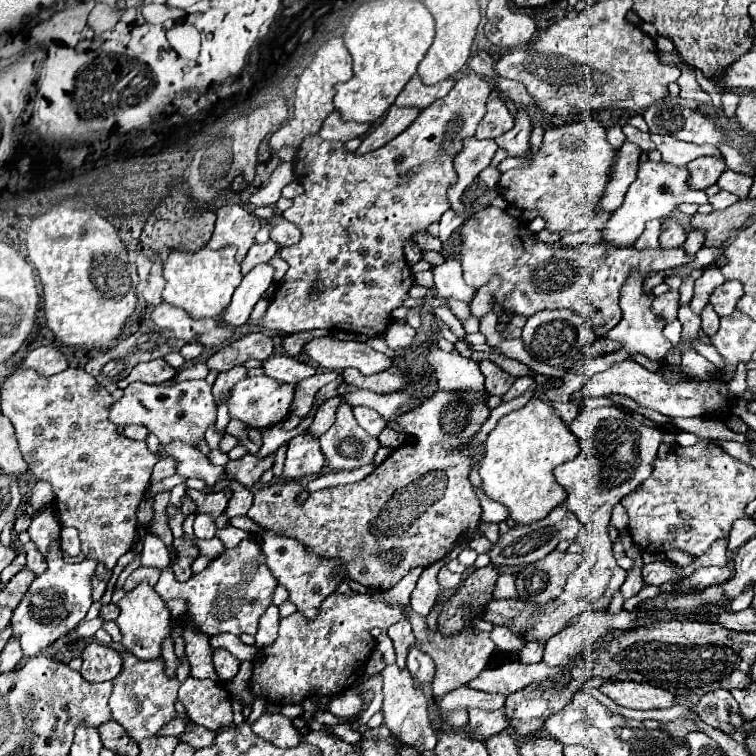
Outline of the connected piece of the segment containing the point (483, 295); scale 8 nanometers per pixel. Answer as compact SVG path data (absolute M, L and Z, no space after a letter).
M495 278L489 286L485 286L483 290L479 290L475 294L475 298L471 300L471 314L475 318L481 318L483 314L487 314L493 308L493 290L499 288L499 280Z

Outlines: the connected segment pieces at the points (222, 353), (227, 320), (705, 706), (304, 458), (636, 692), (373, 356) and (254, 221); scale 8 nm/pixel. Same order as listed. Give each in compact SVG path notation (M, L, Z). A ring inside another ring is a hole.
M255 332L223 346L209 358L207 366L217 372L227 372L233 366L239 366L251 358L263 362L271 356L271 352L273 352L273 340L261 332Z
M269 264L255 266L241 282L241 286L235 290L231 304L223 312L223 324L239 328L243 326L259 298L265 294L265 290L273 284L273 268Z
M715 690L713 694L705 694L697 706L699 718L723 732L729 732L743 725L739 713L739 706L731 693L727 690Z
M305 430L293 440L289 440L283 476L293 480L293 478L317 474L323 468L323 464L325 464L325 456L319 448L319 438L311 436L309 430Z
M605 682L599 688L605 696L609 696L617 706L635 708L635 710L653 710L653 708L671 708L675 704L675 696L655 688L651 684L637 682Z
M313 338L303 346L303 352L327 370L357 368L361 374L383 372L391 366L391 358L375 352L365 342L337 340L337 338Z
M225 204L217 208L215 232L207 242L207 248L217 250L225 246L237 246L237 262L241 262L249 252L259 228L261 224L255 214L241 208L239 204Z

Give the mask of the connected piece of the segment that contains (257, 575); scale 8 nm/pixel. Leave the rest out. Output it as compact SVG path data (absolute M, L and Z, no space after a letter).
M243 540L237 548L225 550L221 556L211 560L203 572L193 574L187 582L177 582L171 570L163 570L159 582L155 584L157 594L165 602L173 599L185 600L187 618L199 632L207 636L221 632L231 632L237 636L255 634L259 618L273 602L273 592L277 588L277 580L265 564L261 544L255 542L257 540Z

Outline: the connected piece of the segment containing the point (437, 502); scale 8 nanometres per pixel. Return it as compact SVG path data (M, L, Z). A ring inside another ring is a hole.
M437 390L433 396L425 398L417 408L401 414L395 418L395 422L401 426L401 430L413 438L413 442L403 444L403 448L395 448L387 460L373 470L367 478L355 484L337 486L337 488L325 488L319 492L313 492L303 506L295 504L295 484L293 482L273 482L261 490L255 492L253 506L249 508L247 516L261 524L263 528L269 528L273 532L281 532L285 536L293 536L301 540L305 546L309 546L313 552L319 552L325 558L341 558L347 566L347 576L367 588L373 590L389 590L393 588L411 568L415 566L429 566L443 556L447 556L453 548L459 544L467 544L471 536L479 530L479 518L481 518L481 506L479 498L469 482L469 472L475 462L481 462L485 450L483 446L473 444L471 440L481 430L483 422L489 418L491 408L487 406L489 394L483 392L447 392ZM437 422L437 444L429 444L429 432L433 430L433 424ZM391 548L401 550L403 560L397 566L385 564L379 554L387 552Z

